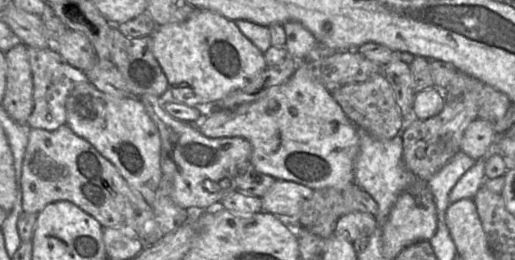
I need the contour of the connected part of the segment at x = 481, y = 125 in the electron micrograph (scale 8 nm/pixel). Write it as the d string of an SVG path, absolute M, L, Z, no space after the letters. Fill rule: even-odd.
M477 118L466 128L460 151L476 161L483 159L498 136L488 121Z

